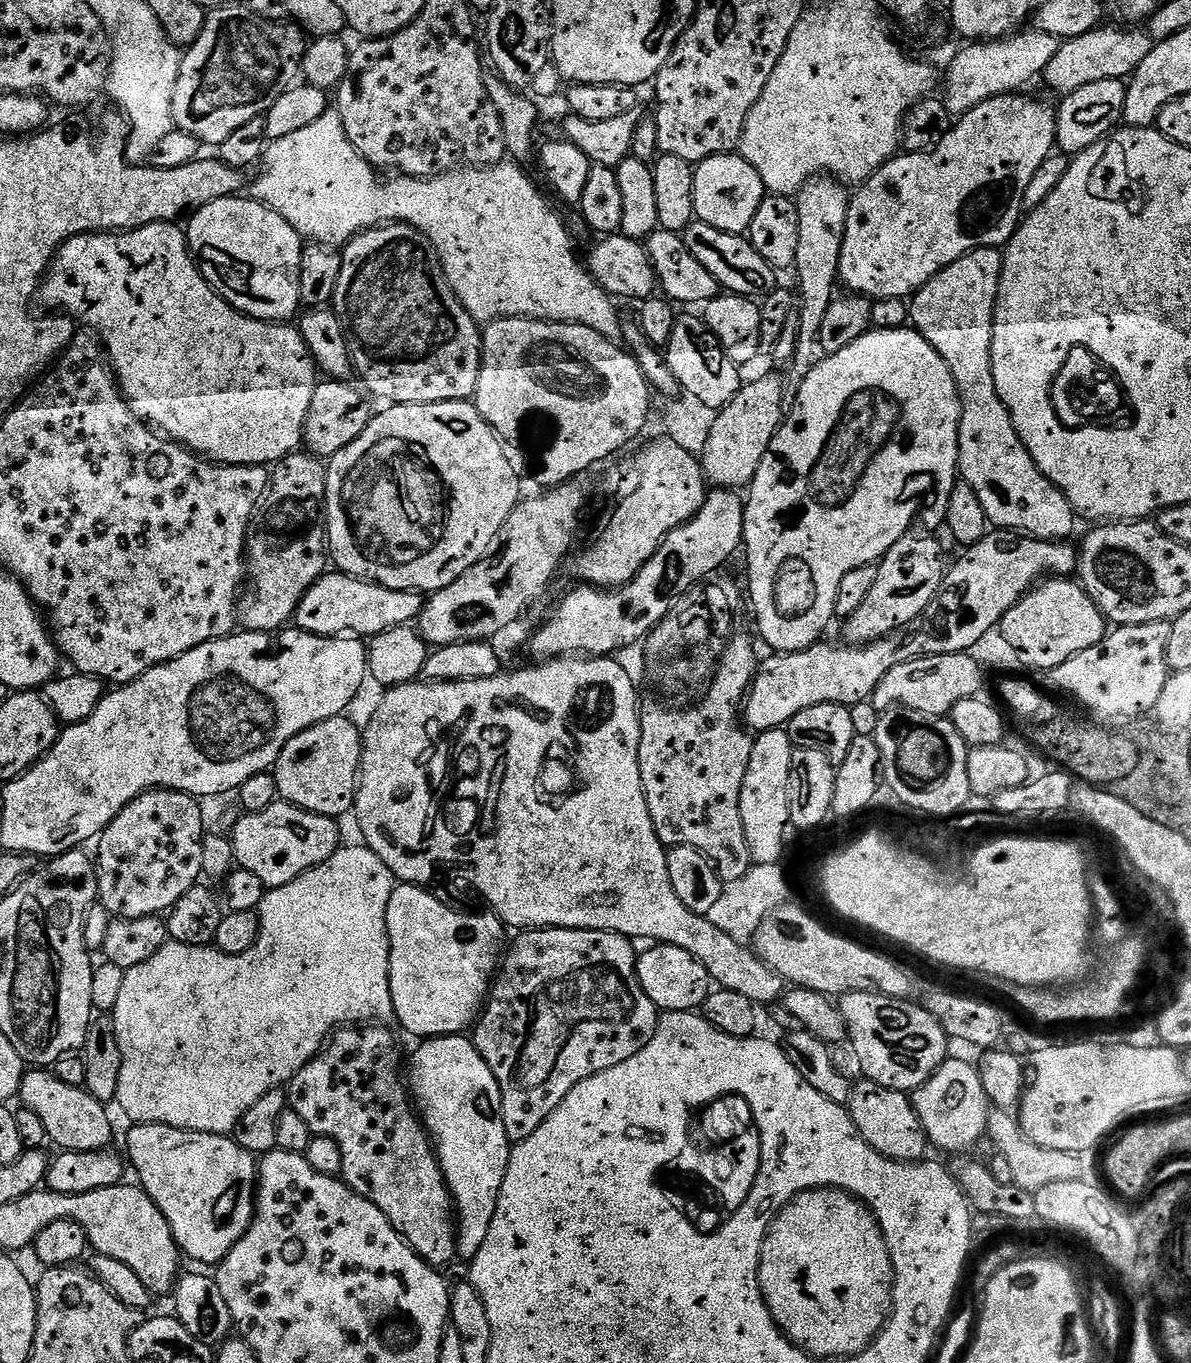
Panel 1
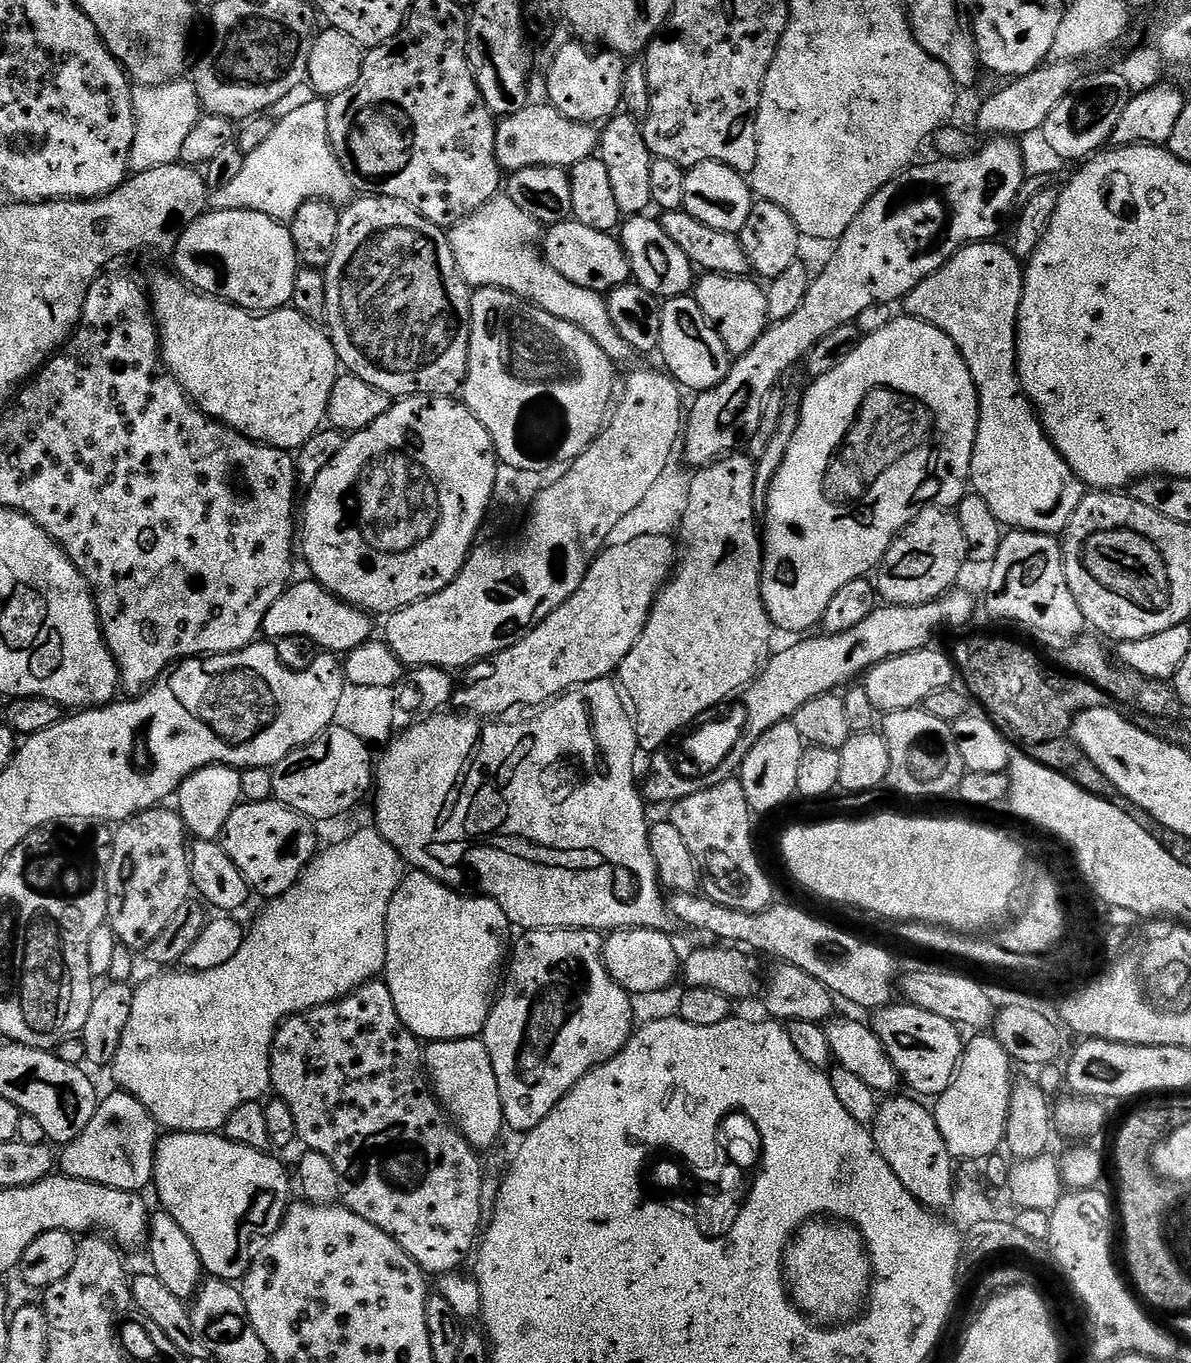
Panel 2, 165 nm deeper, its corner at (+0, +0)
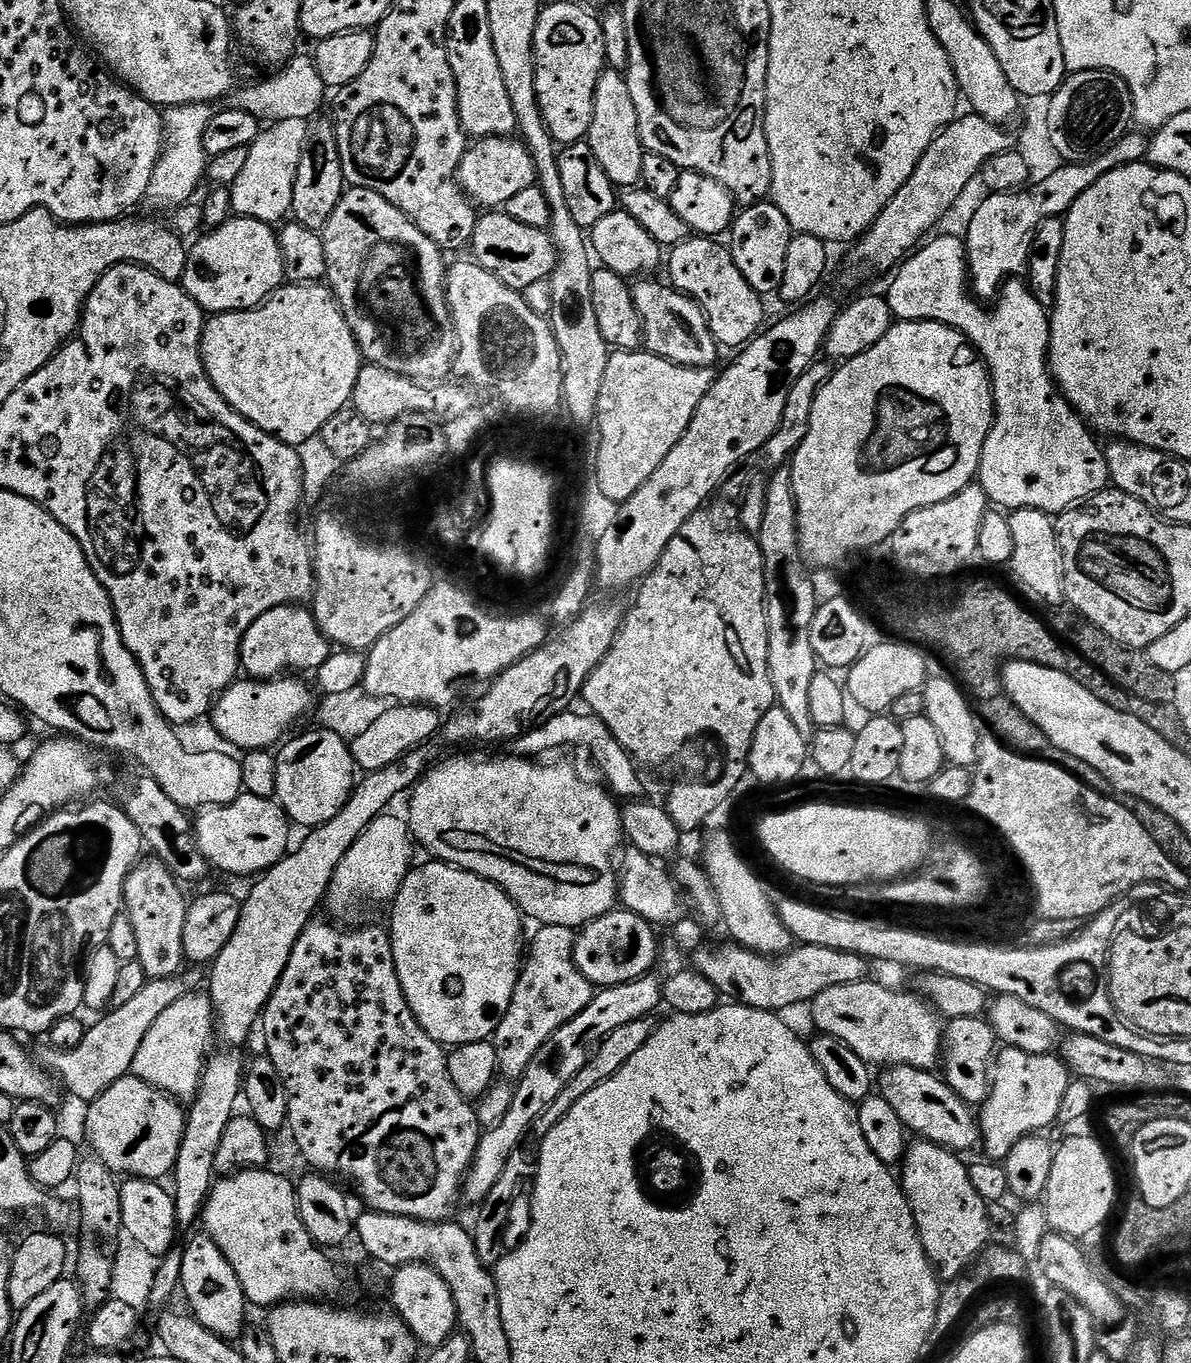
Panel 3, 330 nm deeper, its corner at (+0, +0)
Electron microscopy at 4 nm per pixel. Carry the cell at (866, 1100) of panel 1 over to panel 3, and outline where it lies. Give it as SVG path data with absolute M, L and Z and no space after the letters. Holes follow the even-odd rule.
M917 1139L909 1143L908 1151L904 1153L902 1167L899 1169L901 1172L898 1172L900 1187L903 1188L904 1197L908 1200L910 1210L914 1214L914 1222L922 1246L939 1279L944 1282L963 1277L973 1267L977 1256L990 1244L988 1204L978 1194L978 1190L974 1190L974 1182L970 1182L968 1164L960 1160L963 1159L951 1148L943 1148L941 1144L931 1144L929 1140Z

